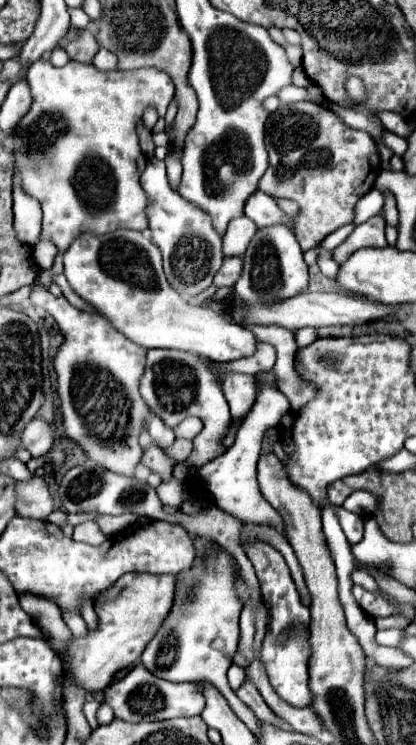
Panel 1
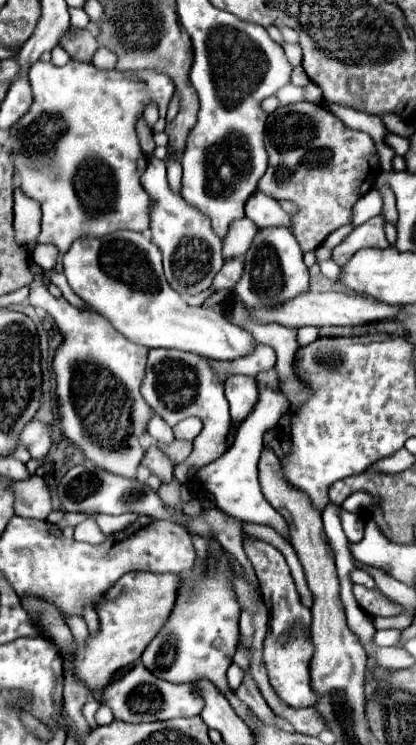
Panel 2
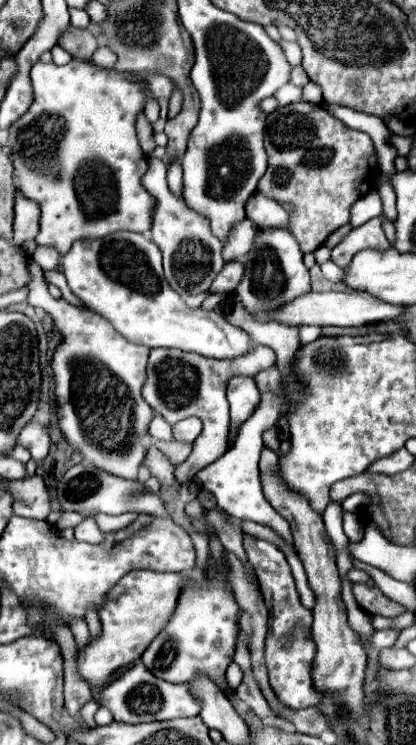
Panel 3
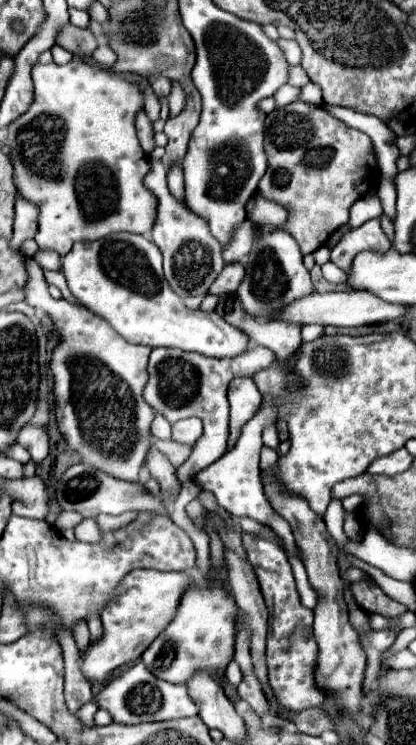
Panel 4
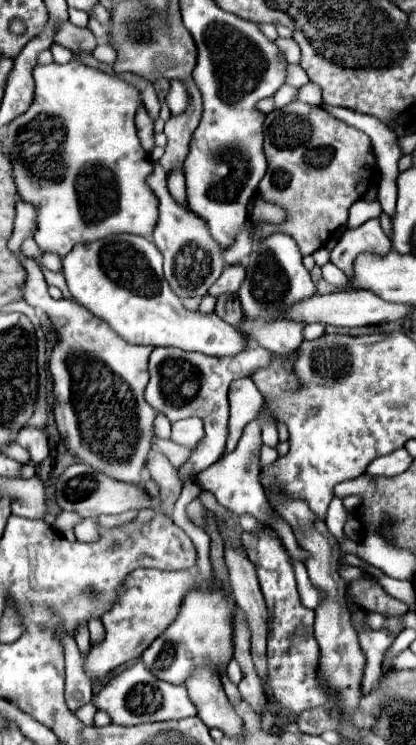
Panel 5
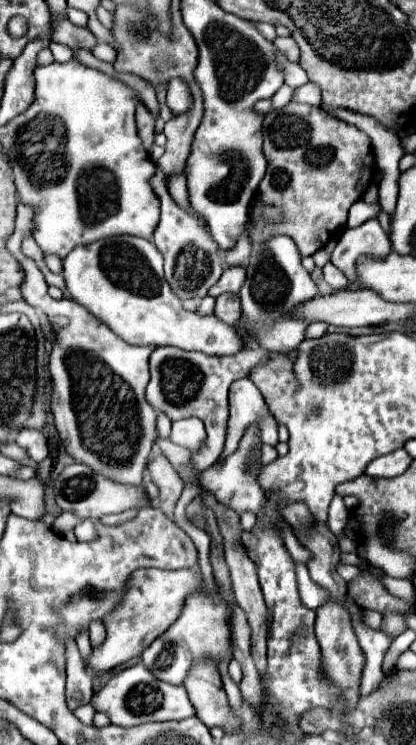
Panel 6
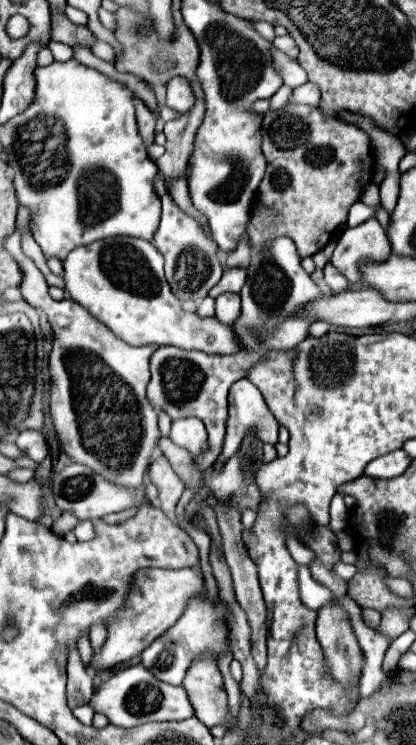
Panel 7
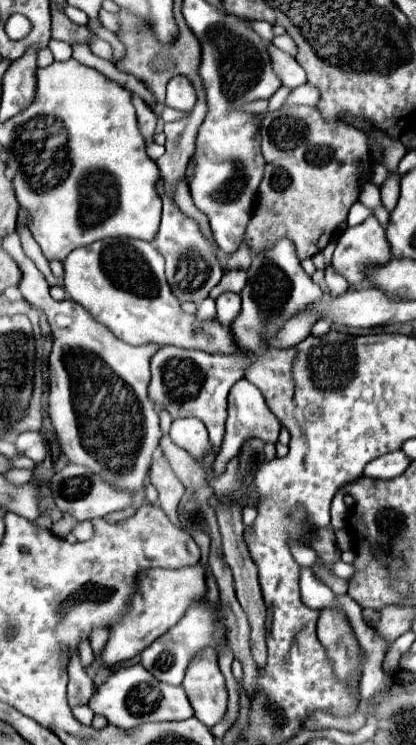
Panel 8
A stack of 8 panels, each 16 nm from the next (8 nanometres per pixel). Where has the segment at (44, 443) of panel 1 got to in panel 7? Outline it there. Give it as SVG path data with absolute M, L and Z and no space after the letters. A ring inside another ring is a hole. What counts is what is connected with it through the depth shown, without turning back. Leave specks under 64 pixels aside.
M26 430L26 432L20 432L18 438L16 438L16 446L28 456L32 458L34 462L42 462L48 454L48 448L46 448L46 440L40 432L36 430Z

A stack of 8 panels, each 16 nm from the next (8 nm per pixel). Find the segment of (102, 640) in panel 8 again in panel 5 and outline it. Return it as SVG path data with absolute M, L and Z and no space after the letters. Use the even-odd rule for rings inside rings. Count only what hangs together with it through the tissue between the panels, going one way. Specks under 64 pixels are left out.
M90 620L88 628L90 628L90 640L92 640L92 644L96 646L96 644L104 638L104 626L102 626L100 620Z

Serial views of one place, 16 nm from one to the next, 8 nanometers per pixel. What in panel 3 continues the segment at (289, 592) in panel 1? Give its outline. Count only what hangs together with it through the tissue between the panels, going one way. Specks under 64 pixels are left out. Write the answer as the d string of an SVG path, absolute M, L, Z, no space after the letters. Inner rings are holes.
M246 536L244 540L246 554L250 564L254 566L260 592L269 610L269 628L266 636L266 666L270 676L270 686L276 698L294 710L318 706L321 695L312 684L312 663L314 660L314 640L312 640L313 615L308 608L300 604L300 596L296 592L296 584L290 572L290 564L284 552L268 542L254 536Z

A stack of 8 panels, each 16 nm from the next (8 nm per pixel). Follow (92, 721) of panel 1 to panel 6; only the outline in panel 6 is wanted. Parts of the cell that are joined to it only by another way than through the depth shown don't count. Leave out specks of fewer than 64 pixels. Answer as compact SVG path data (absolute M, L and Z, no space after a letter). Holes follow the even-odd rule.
M86 704L86 706L80 706L80 708L76 708L74 710L74 716L82 722L82 724L88 724L88 726L92 726L92 718L94 718L94 708L90 706L90 704Z

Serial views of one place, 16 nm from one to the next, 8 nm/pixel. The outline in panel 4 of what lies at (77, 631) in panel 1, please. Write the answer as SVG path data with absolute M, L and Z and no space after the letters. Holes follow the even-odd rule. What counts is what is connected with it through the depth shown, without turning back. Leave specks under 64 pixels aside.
M80 624L80 628L76 628L74 632L74 638L76 638L76 644L80 648L80 652L84 654L90 646L90 634L88 634L88 626L86 624Z

